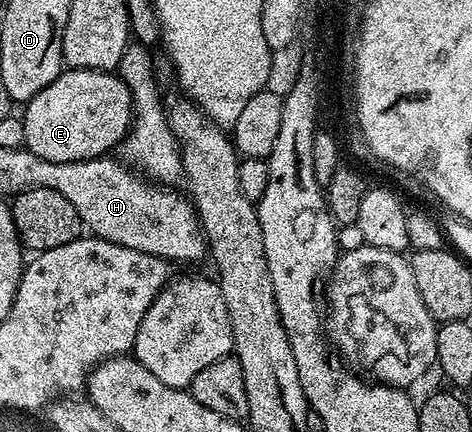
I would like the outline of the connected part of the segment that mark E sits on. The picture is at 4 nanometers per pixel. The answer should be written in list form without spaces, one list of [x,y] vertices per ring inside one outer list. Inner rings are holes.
[[[65,69],[23,107],[24,146],[55,162],[103,158],[119,147],[131,126],[131,94],[124,79],[106,70]]]

